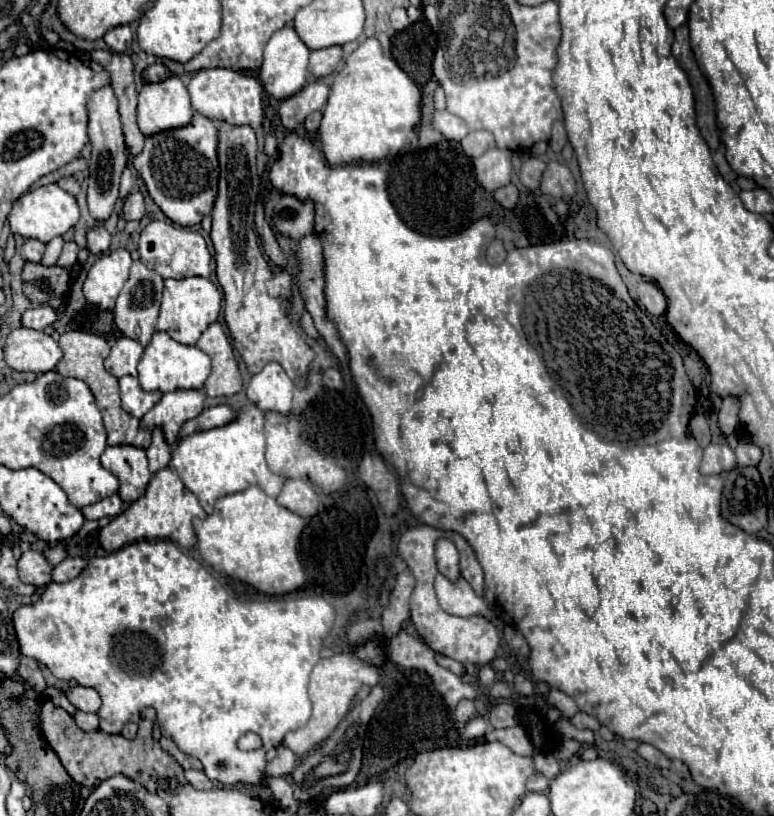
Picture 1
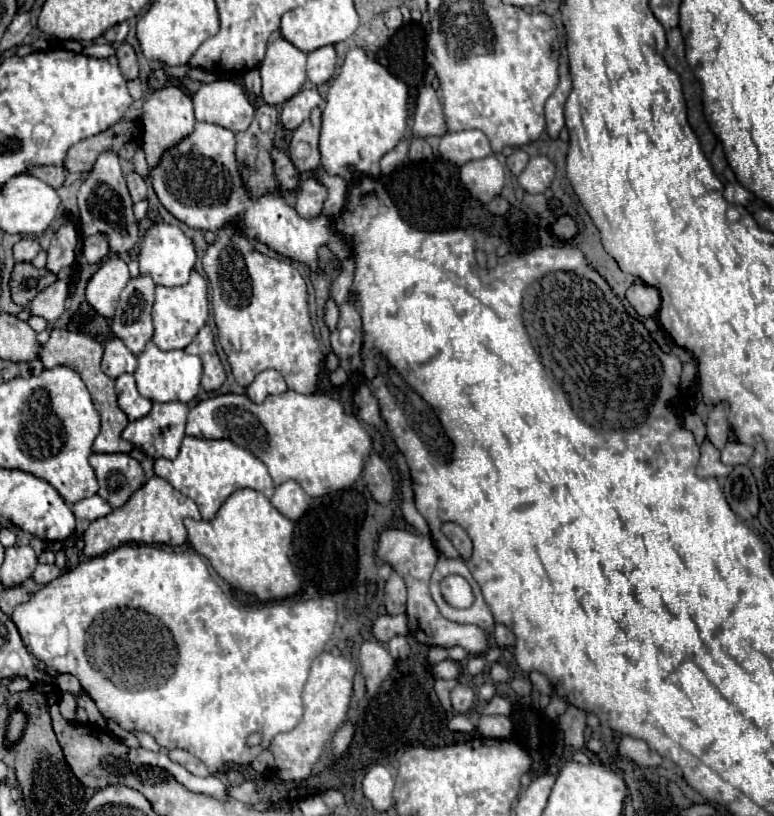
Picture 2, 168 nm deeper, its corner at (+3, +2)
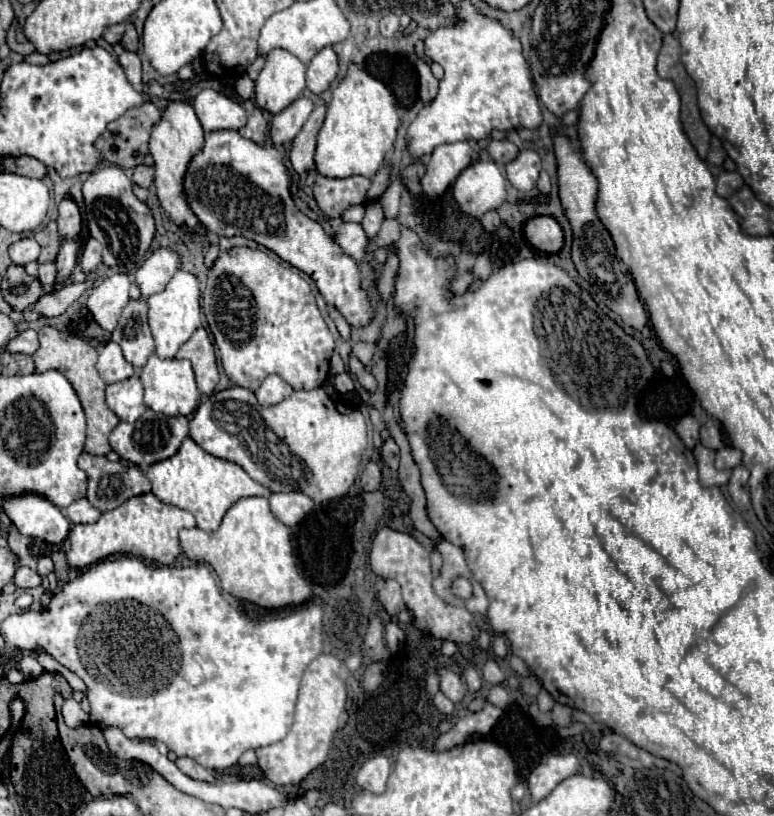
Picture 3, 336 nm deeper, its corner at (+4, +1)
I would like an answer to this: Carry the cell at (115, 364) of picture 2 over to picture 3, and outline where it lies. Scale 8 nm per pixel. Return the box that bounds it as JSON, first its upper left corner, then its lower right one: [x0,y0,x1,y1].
[97,341,135,383]

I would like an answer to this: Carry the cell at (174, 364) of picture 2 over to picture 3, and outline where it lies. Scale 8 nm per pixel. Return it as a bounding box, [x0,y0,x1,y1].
[141,355,199,417]

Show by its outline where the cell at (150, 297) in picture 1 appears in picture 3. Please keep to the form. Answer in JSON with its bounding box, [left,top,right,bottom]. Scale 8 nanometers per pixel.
[113,301,153,371]

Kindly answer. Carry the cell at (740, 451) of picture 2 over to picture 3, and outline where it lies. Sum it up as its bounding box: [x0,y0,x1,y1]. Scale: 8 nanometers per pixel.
[715,447,741,469]

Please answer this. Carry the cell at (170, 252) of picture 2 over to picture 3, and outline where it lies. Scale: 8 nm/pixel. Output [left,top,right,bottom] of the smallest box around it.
[135,249,179,297]

